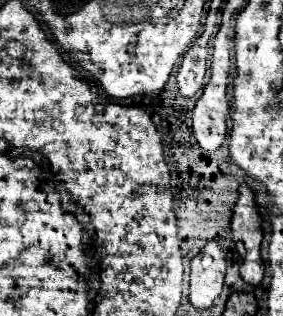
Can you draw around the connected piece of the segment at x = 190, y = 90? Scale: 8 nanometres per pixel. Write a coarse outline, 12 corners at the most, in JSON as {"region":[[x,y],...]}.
{"region":[[205,40],[191,46],[177,72],[183,96],[201,90],[209,48]]}

